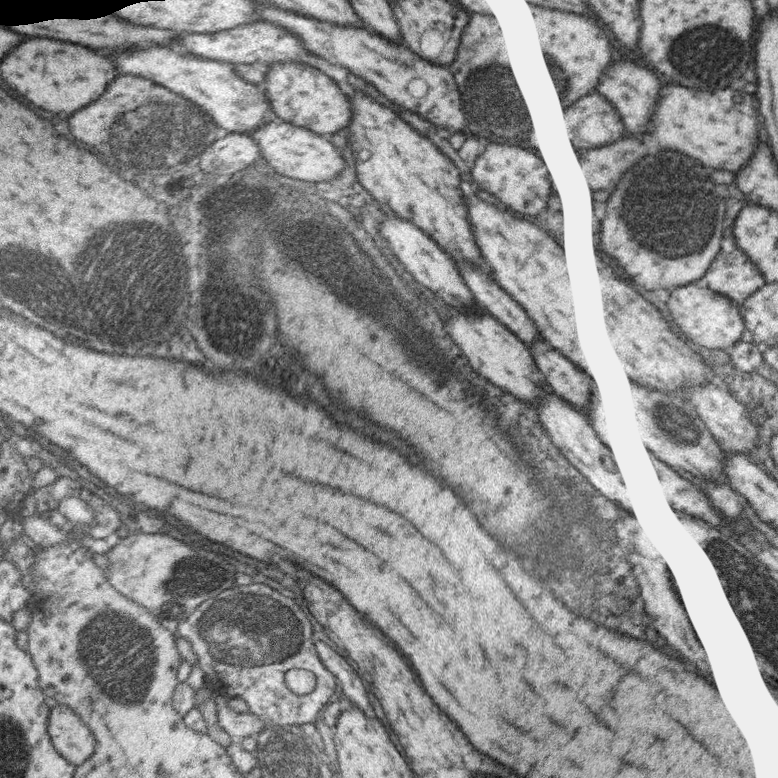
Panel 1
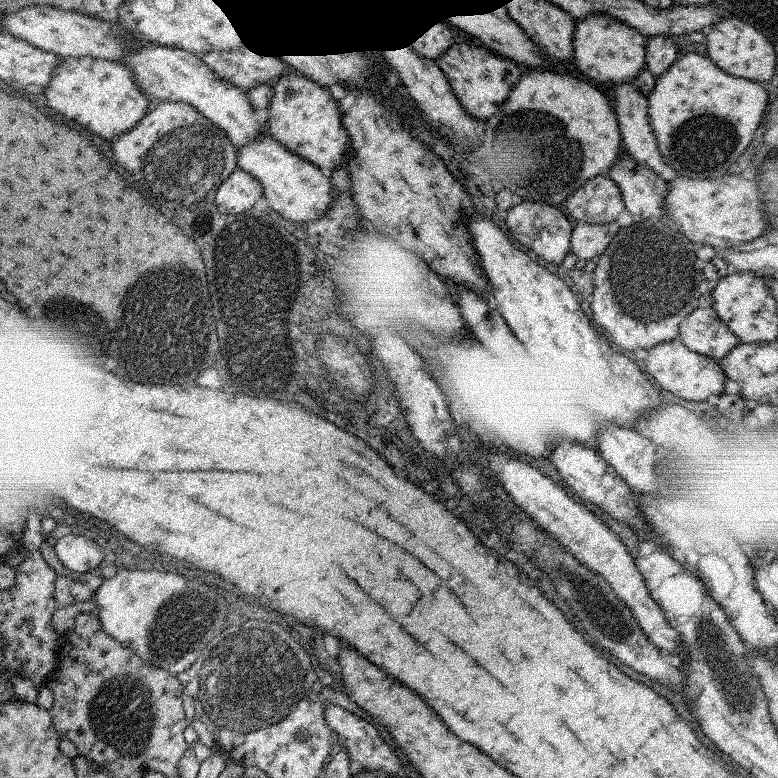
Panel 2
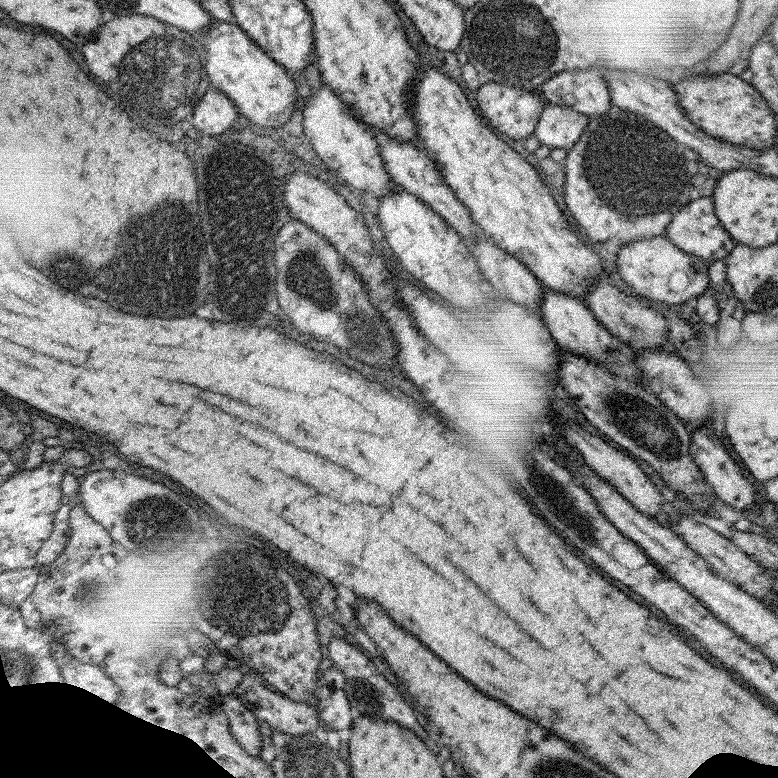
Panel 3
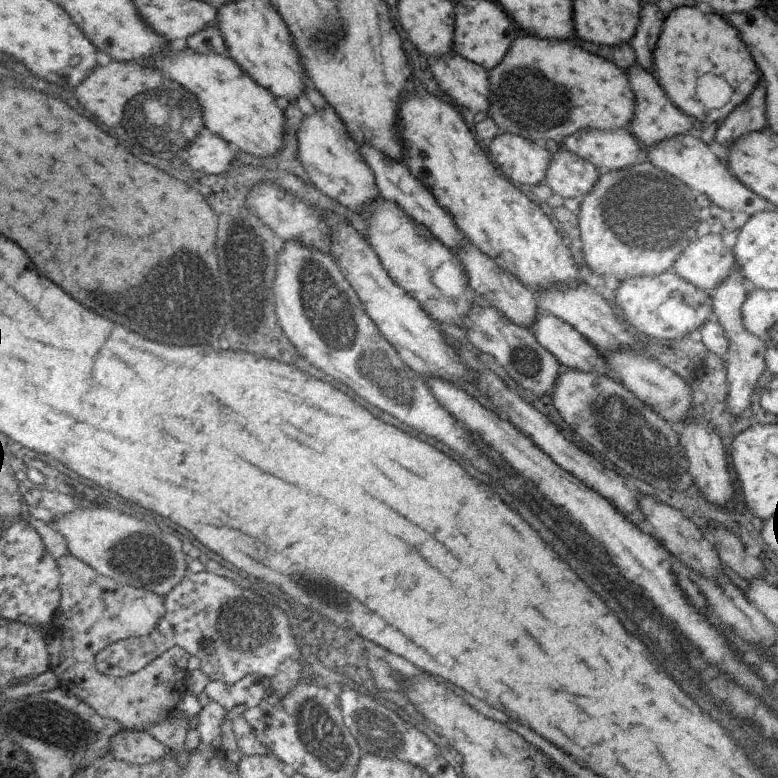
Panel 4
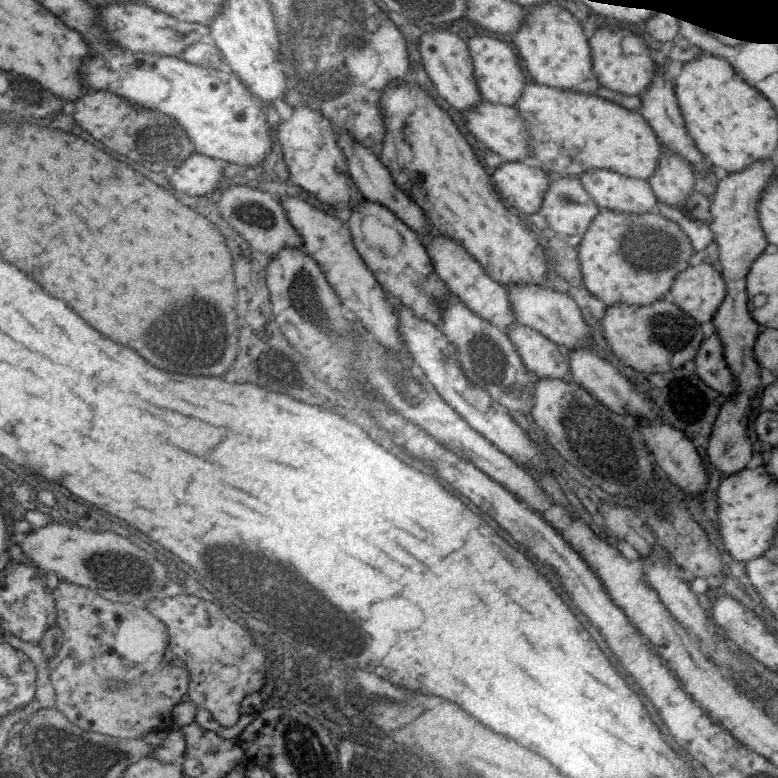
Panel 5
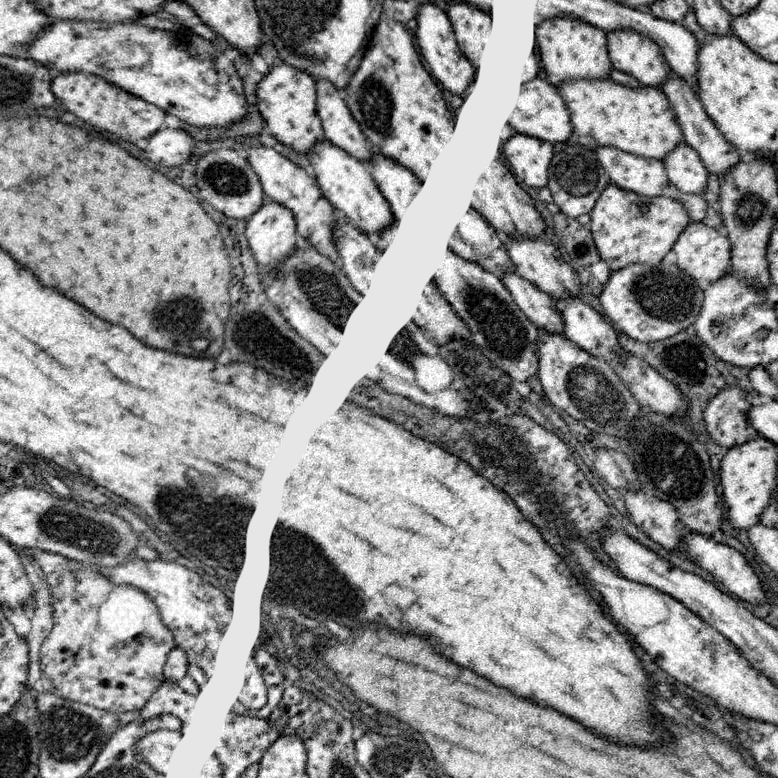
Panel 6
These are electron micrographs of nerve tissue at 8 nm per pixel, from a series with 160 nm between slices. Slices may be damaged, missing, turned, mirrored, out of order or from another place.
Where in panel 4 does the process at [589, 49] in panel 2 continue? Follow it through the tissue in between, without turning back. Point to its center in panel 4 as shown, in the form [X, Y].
[607, 13]

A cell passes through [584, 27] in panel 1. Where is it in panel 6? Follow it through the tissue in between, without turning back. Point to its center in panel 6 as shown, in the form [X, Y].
[641, 122]

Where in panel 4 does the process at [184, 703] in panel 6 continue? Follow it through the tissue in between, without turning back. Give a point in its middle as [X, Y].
[210, 719]

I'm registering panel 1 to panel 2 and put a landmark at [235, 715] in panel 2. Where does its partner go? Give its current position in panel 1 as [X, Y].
[231, 656]

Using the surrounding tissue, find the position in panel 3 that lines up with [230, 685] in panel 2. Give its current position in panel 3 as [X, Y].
[225, 594]

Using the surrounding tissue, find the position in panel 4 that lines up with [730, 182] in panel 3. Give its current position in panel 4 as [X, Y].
[744, 225]

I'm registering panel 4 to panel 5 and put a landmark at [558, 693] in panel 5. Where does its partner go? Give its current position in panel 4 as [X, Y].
[566, 660]

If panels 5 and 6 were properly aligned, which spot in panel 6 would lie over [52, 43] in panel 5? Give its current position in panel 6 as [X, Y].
[33, 18]

